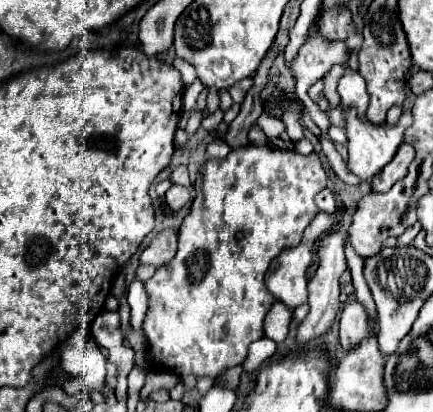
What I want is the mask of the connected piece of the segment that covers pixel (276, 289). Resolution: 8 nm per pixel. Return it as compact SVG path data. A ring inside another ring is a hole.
M300 243L296 247L284 249L280 257L272 263L272 267L266 273L266 285L270 293L286 303L290 309L296 309L298 305L306 303L306 271L312 263L314 245Z

